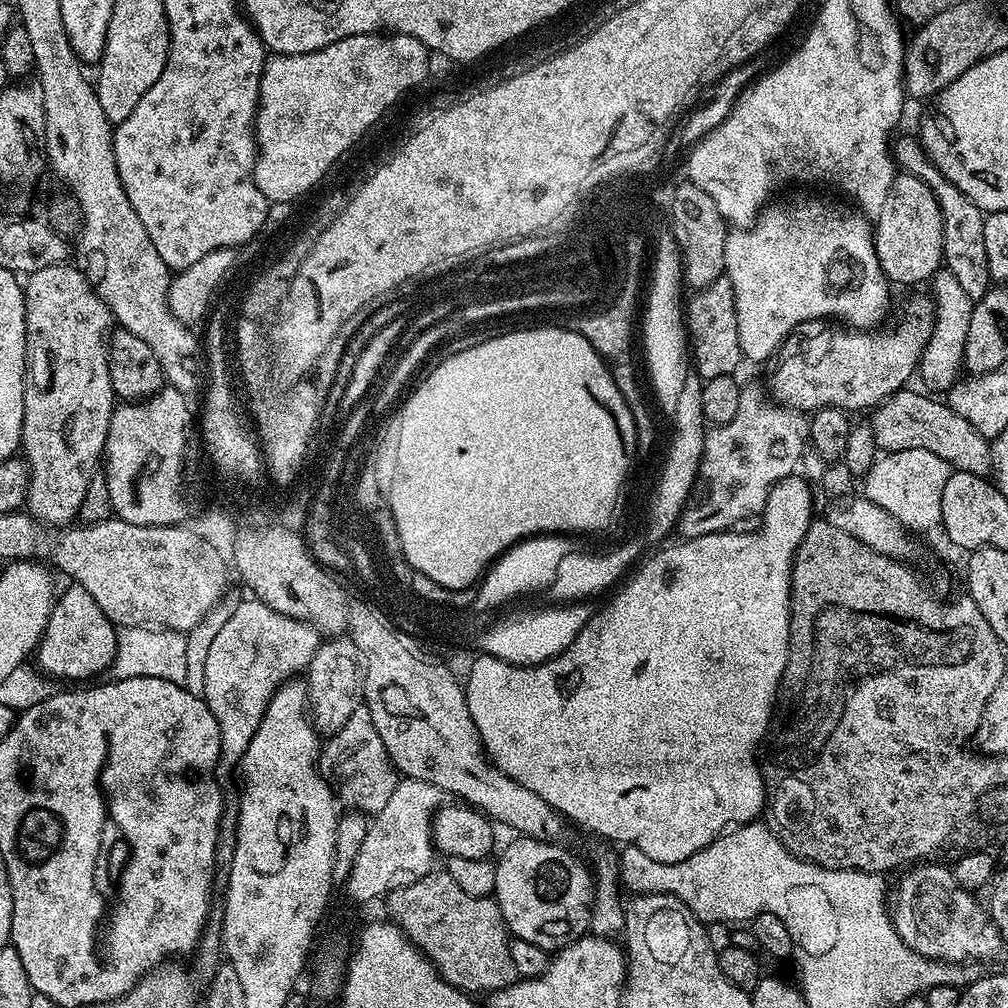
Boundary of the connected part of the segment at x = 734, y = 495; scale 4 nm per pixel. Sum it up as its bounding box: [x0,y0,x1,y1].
[675,383,809,540]

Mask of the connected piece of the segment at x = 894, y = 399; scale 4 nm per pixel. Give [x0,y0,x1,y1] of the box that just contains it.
[871,386,992,477]

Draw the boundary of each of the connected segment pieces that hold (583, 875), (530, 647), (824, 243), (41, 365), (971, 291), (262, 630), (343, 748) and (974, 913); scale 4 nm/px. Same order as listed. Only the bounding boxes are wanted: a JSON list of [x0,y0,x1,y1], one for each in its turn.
[[494,838,594,950],[485,602,594,668],[724,202,890,359],[20,263,114,526],[892,136,992,301],[204,598,322,769],[318,706,398,814],[890,862,1006,964]]

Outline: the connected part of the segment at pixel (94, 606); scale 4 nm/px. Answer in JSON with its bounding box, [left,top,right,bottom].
[34,583,117,682]

